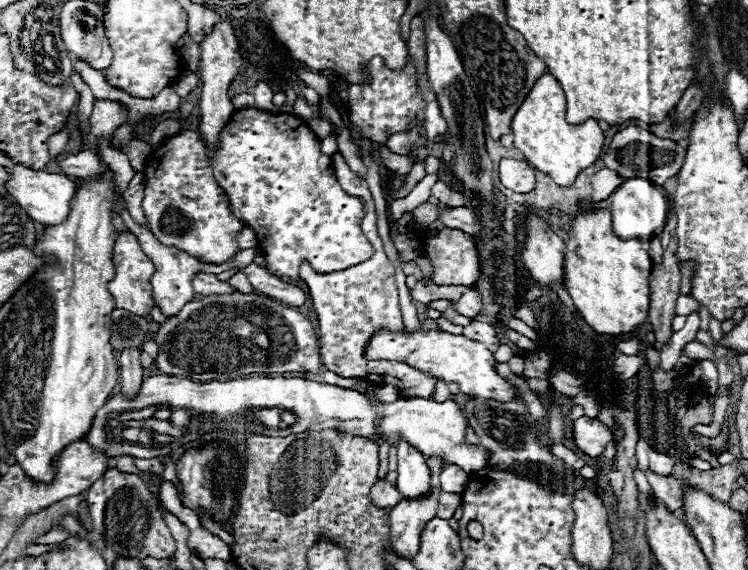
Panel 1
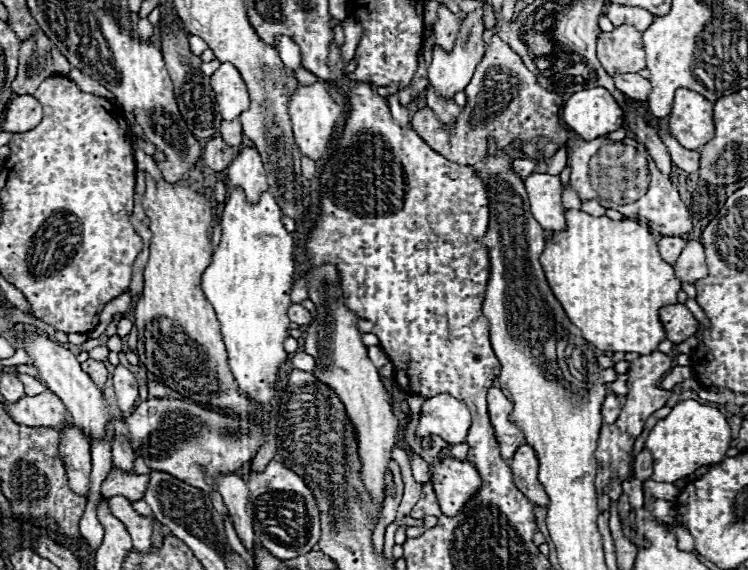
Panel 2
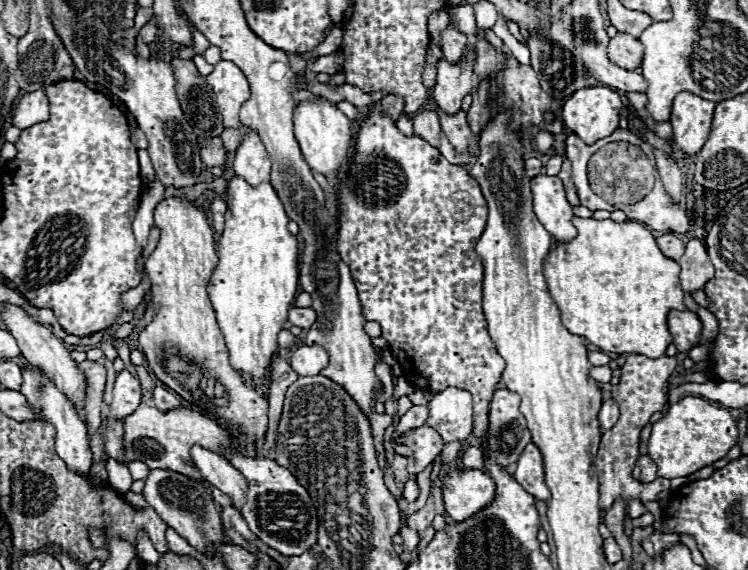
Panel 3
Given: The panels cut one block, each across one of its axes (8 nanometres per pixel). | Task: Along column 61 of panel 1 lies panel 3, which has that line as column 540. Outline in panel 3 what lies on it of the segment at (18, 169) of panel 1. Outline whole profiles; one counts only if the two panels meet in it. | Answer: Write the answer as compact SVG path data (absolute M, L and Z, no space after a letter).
M538 174L530 182L534 196L534 214L538 222L560 242L568 242L576 236L572 226L572 206L566 200L562 180L558 176Z

